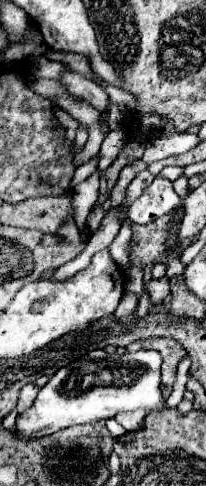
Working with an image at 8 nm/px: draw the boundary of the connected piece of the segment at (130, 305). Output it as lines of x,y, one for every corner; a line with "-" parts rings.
124,294
114,314
120,318
120,316
126,316
126,314
134,312
134,310
136,310
136,302
138,302
138,298
136,298
134,294

